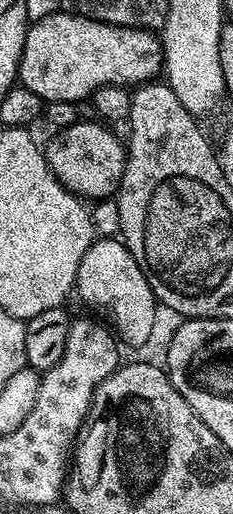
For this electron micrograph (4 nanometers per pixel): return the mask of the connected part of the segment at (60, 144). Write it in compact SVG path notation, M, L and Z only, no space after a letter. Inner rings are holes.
M79 120L78 122L59 129L49 144L45 145L43 154L46 163L56 176L57 180L67 191L74 193L83 199L101 200L113 197L122 182L123 170L126 167L127 149L125 143L118 140L117 136L107 125L96 120Z

